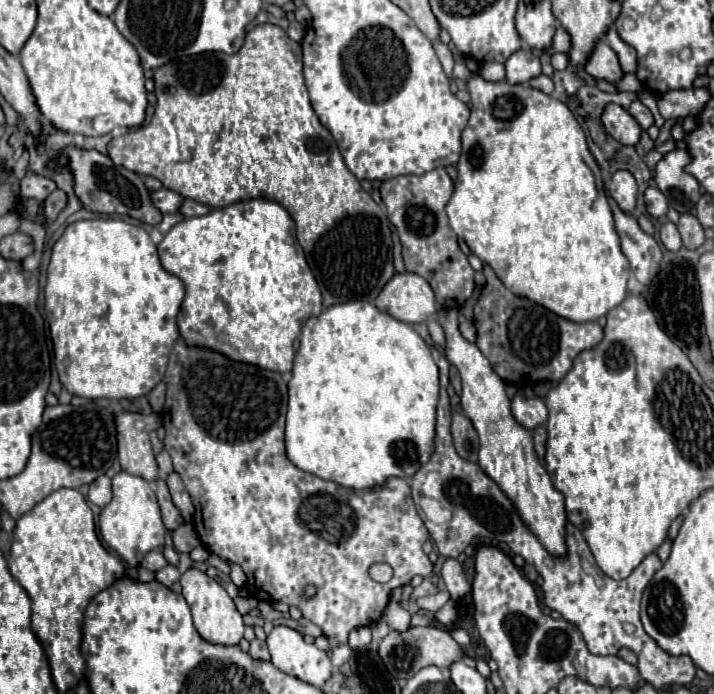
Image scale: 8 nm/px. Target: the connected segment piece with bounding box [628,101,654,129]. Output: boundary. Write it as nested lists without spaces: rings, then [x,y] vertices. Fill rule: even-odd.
[[[634,101],[628,111],[630,111],[630,115],[640,123],[642,129],[648,129],[648,127],[654,123],[650,109],[648,109],[644,103],[640,103],[640,101]]]

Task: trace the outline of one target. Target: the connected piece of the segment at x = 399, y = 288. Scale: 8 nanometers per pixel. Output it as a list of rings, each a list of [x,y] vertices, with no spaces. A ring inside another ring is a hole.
[[[410,271],[396,273],[376,297],[376,307],[404,323],[422,323],[436,311],[430,283]]]

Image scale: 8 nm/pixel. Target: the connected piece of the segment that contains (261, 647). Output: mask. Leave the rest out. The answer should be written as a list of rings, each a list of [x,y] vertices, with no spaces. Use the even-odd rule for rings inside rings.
[[[254,639],[254,641],[250,643],[250,655],[252,655],[254,659],[262,659],[262,661],[268,661],[268,659],[270,659],[270,653],[268,653],[266,643],[260,641],[260,639]]]

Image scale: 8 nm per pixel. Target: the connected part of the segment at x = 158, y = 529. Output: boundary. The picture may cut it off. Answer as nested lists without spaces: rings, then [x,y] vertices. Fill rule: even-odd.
[[[120,471],[112,477],[112,493],[112,501],[100,513],[100,533],[102,539],[110,545],[110,549],[114,549],[120,555],[126,567],[136,567],[148,551],[164,545],[166,527],[160,517],[156,493],[150,481],[130,475],[126,471]]]

